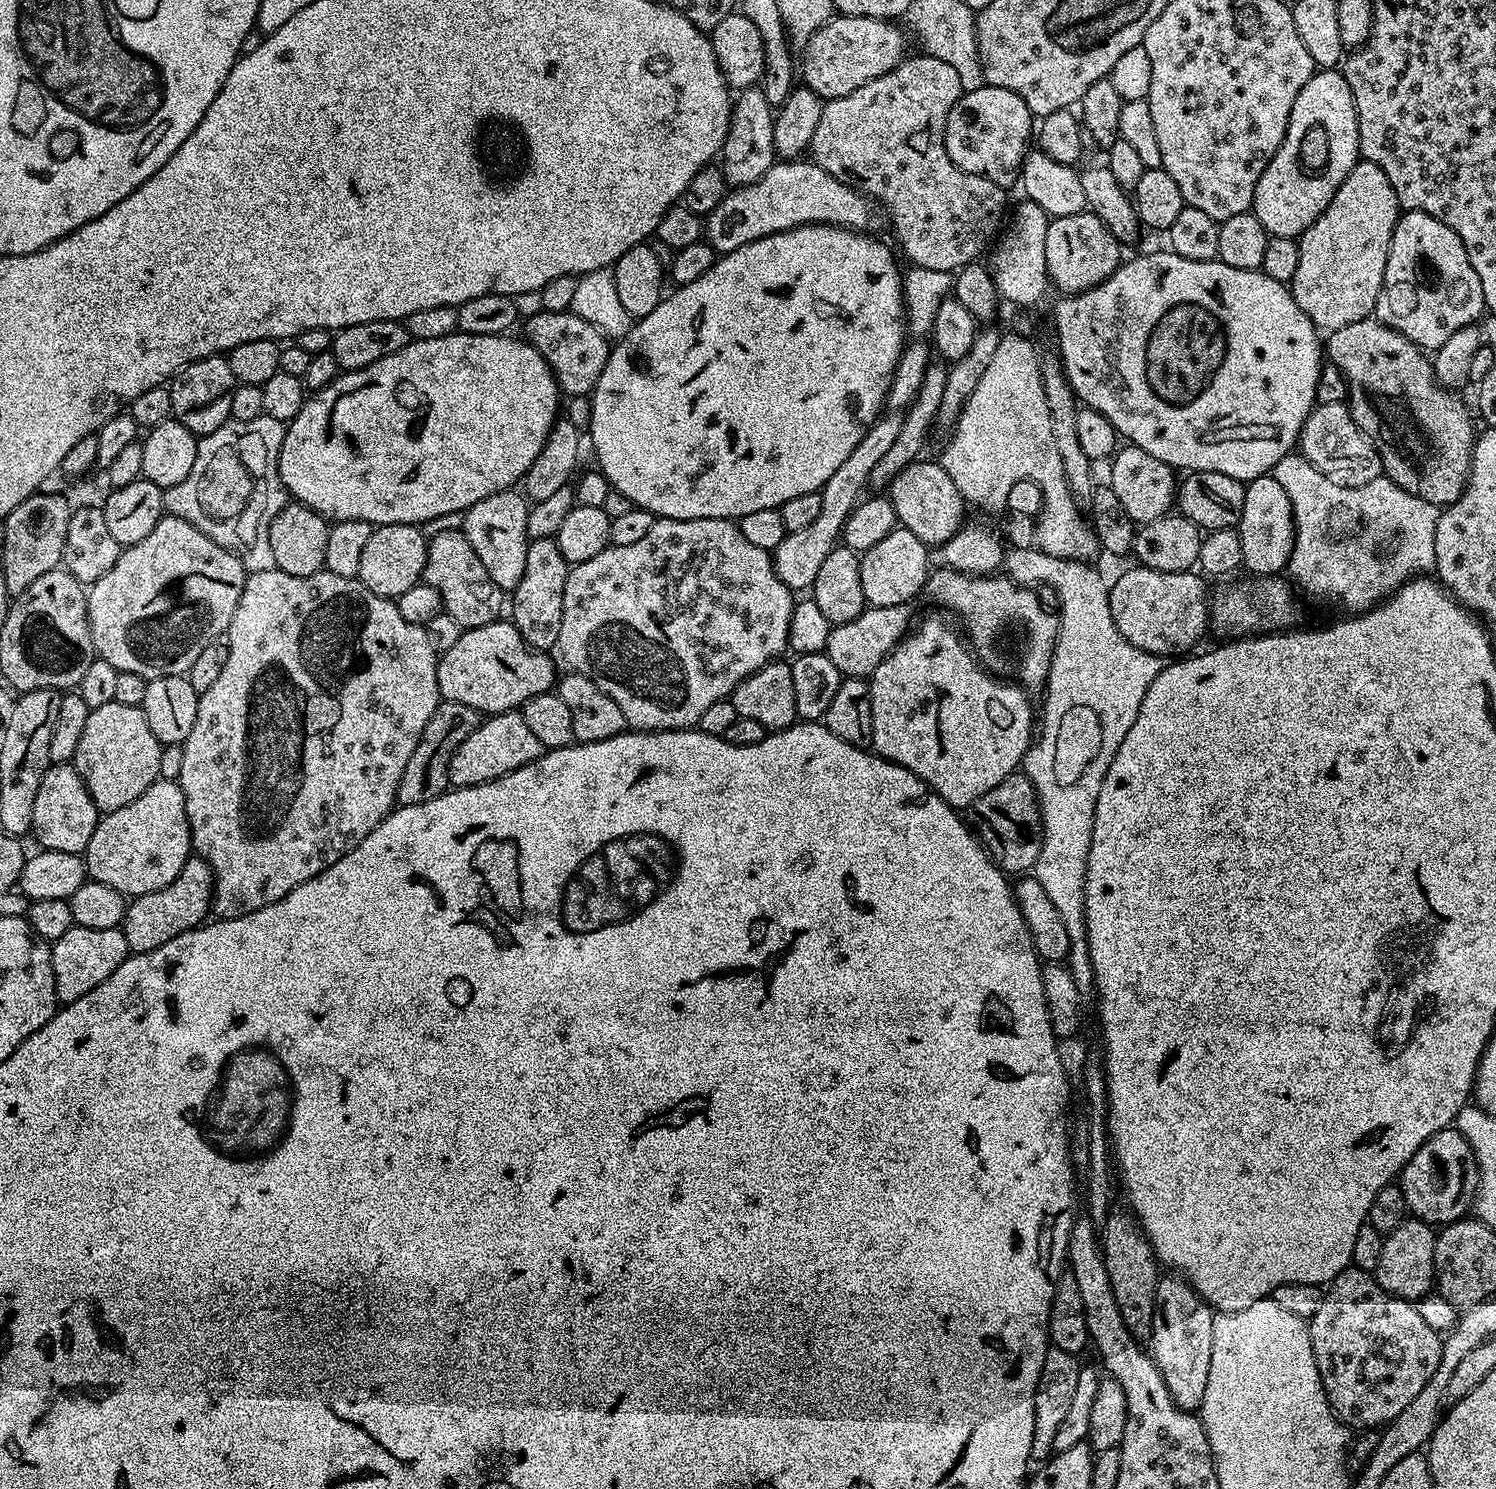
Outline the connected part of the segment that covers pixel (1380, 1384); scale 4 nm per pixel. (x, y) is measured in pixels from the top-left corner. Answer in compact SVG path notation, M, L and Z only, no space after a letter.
M1355 1266L1339 1272L1327 1285L1321 1305L1308 1320L1308 1333L1326 1398L1336 1417L1352 1430L1376 1430L1382 1422L1402 1414L1402 1410L1414 1402L1422 1386L1430 1382L1434 1370L1438 1370L1444 1345L1441 1333L1435 1332L1426 1323L1426 1318L1422 1318L1419 1307L1413 1301L1403 1300L1382 1290L1373 1273L1363 1272Z

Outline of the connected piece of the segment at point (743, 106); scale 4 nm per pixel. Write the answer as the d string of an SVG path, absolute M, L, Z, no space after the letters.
M760 86L745 88L735 97L732 117L728 119L728 133L722 149L722 171L728 186L753 184L777 163L778 155L774 144L774 108L766 100Z

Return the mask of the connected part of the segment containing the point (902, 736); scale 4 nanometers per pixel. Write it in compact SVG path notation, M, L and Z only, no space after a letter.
M924 620L920 625L918 624L884 657L883 662L875 668L868 680L868 689L870 690L870 698L872 699L872 721L874 722L872 748L876 755L883 756L885 760L894 762L898 766L902 766L906 770L913 772L937 796L941 796L951 808L957 810L965 810L964 808L971 809L975 805L976 800L982 798L982 794L994 790L994 786L998 786L998 782L1002 782L1008 776L1011 776L1013 772L1017 771L1023 765L1024 756L1034 743L1032 708L1028 705L1029 693L1021 685L1015 682L1005 682L1003 679L997 678L991 672L985 670L980 661L976 659L971 647L962 639L961 633L959 631L956 633L946 621Z

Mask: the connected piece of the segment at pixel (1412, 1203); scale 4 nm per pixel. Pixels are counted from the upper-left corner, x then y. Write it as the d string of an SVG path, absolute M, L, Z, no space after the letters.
M1454 1126L1438 1130L1408 1160L1398 1177L1409 1213L1433 1226L1445 1226L1469 1215L1480 1188L1474 1150Z

